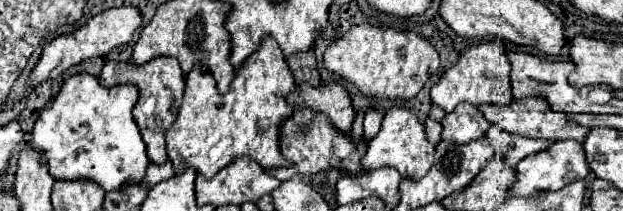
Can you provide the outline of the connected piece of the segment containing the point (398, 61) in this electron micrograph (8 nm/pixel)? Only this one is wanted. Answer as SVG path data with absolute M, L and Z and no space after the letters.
M356 24L352 26L342 38L332 42L324 52L324 64L338 76L344 76L352 84L360 88L360 92L378 98L414 98L428 78L438 70L440 58L436 48L430 44L428 38L422 38L418 32L410 30L394 30L394 28L378 28L372 24Z

